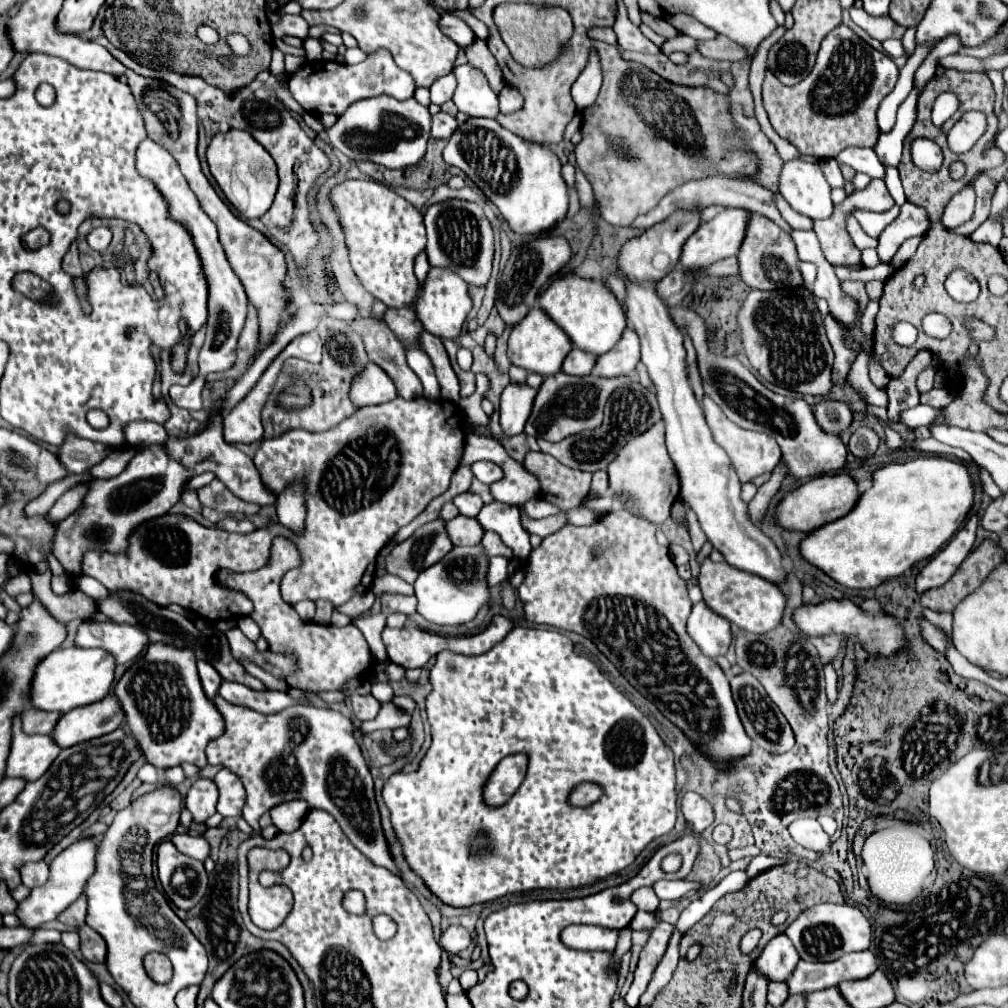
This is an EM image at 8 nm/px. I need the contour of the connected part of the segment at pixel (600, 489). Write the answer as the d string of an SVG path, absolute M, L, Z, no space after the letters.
M602 469L602 471L596 471L594 473L594 479L592 479L592 491L596 495L604 495L608 489L608 473Z

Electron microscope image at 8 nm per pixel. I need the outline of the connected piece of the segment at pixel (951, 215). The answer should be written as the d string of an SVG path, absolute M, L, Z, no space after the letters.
M964 187L946 205L942 223L946 223L950 229L954 229L960 223L968 223L972 219L972 215L974 215L974 191L972 191L972 187Z

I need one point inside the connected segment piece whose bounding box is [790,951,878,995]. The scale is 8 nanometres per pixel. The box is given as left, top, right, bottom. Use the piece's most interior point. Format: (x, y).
(807, 976)

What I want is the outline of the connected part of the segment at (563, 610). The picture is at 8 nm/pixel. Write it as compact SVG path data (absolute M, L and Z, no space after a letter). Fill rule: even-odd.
M624 509L608 513L590 527L568 523L560 531L542 539L542 545L530 553L524 569L526 579L518 587L518 595L524 603L526 619L592 639L634 689L652 703L656 699L654 705L660 713L668 717L696 747L700 743L700 751L712 759L718 771L728 771L728 767L750 753L752 739L746 735L738 717L724 671L714 659L704 657L686 633L686 621L692 609L688 587L676 573L668 549L658 545L656 525ZM592 547L606 549L606 553L594 557Z

